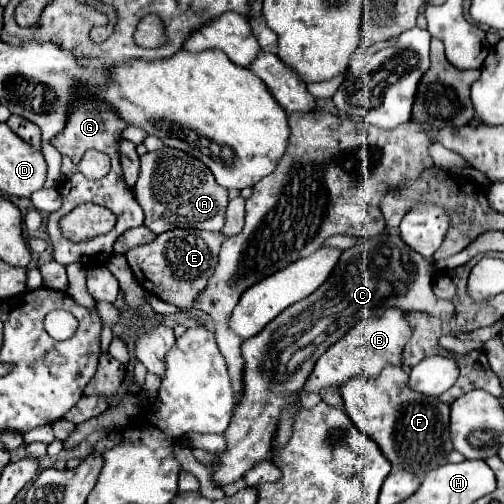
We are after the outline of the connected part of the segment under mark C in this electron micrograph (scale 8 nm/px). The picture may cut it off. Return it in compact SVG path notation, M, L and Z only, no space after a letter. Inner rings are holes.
M385 231L373 239L359 239L359 243L355 247L343 251L341 263L337 263L337 267L333 269L333 273L325 281L325 285L321 285L315 293L311 293L311 297L301 299L299 303L287 307L261 333L243 341L241 351L243 351L243 359L245 359L245 373L243 373L245 389L243 389L241 401L237 403L237 407L233 411L231 425L225 431L227 449L221 455L217 455L221 465L213 467L213 479L217 485L227 485L231 481L237 481L253 467L253 463L257 463L269 455L271 445L273 445L273 437L275 437L275 429L277 429L277 421L279 421L279 413L293 399L293 395L301 389L301 385L305 385L317 359L333 343L337 343L345 335L345 331L349 331L353 325L357 325L357 321L361 321L363 317L365 319L367 317L381 317L381 313L385 313L385 309L389 309L393 305L407 309L407 311L425 311L425 313L435 315L439 319L455 317L455 305L447 299L435 297L435 293L431 289L431 263L425 261L413 249L409 249L401 241L397 231Z

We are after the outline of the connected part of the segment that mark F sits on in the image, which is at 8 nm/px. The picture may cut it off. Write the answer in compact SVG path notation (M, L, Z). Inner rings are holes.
M389 365L389 369L383 369L375 379L359 377L357 381L349 381L349 385L341 387L341 397L345 413L351 417L355 427L379 445L381 453L395 469L405 469L423 477L421 461L423 473L447 463L447 455L453 451L449 437L449 403L413 391L403 369Z

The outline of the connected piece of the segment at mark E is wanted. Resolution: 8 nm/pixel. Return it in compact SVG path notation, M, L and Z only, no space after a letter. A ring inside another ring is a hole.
M171 229L157 235L153 243L139 249L131 249L125 257L131 265L137 283L145 291L169 303L175 303L181 309L189 309L195 297L205 289L207 279L213 275L219 249L225 239L227 237L223 233L211 233L201 229ZM159 249L163 249L163 253Z

